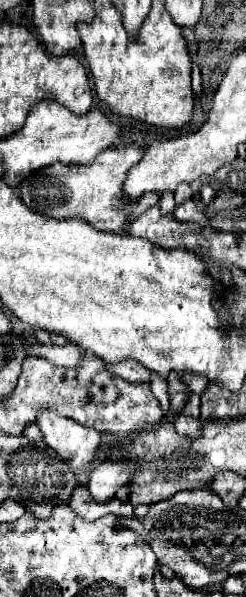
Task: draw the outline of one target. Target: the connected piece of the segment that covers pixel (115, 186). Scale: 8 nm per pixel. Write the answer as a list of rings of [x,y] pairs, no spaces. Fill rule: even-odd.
[[[123,143],[119,147],[109,147],[101,151],[93,163],[87,165],[65,165],[51,163],[43,169],[27,175],[19,185],[19,197],[27,207],[45,213],[47,217],[65,219],[65,217],[83,217],[93,223],[97,229],[107,233],[119,233],[125,225],[127,211],[123,205],[127,203],[121,197],[121,181],[131,165],[135,165],[143,157],[143,145],[139,143]]]

